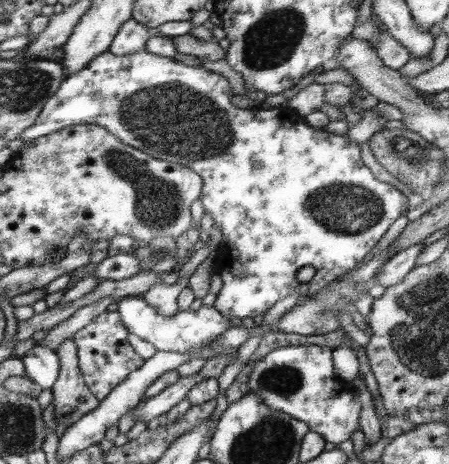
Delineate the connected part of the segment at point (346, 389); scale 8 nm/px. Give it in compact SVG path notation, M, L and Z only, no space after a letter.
M305 344L281 346L253 362L249 372L248 388L257 393L270 408L305 421L310 431L321 434L326 442L339 445L348 440L352 432L361 426L362 403L354 398L352 382L342 384L332 366L332 348Z

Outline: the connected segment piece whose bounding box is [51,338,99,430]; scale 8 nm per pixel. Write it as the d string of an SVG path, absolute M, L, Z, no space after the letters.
M67 338L56 352L59 356L59 375L51 388L51 404L56 406L57 427L61 430L94 410L99 405L99 400L84 382L73 339Z

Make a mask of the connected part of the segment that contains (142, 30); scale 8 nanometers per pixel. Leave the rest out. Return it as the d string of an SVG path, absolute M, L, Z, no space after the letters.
M132 18L117 32L117 36L114 38L109 51L116 53L118 56L140 52L145 50L145 44L151 36L150 28L146 28L143 24Z

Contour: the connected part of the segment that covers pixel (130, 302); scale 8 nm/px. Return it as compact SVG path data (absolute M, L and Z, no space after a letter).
M141 296L127 297L117 302L117 313L120 315L126 331L138 335L155 346L157 351L189 354L197 348L203 348L222 336L231 327L230 321L213 306L202 305L197 311L178 311L172 316L164 316L152 308Z

